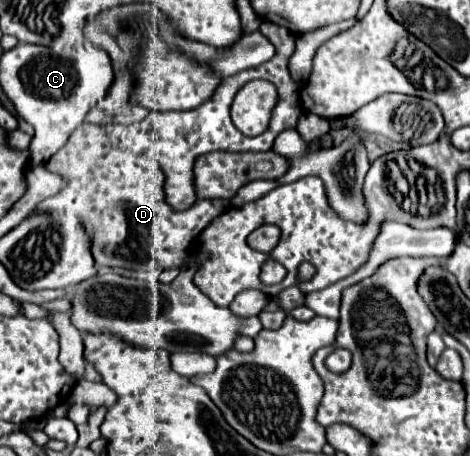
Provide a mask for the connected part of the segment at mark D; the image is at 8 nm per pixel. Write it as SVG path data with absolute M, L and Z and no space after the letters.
M83 123L81 127L77 127L69 137L69 141L47 161L49 171L59 173L67 179L67 187L55 197L49 197L43 203L39 203L37 209L39 211L69 209L79 219L83 219L85 227L93 237L93 257L99 267L123 267L133 271L163 271L171 267L181 267L197 235L229 207L229 201L205 199L205 201L197 201L193 207L185 211L171 209L169 203L165 201L165 189L163 189L165 173L161 171L161 165L153 159L121 149L119 145L121 131L123 125Z

